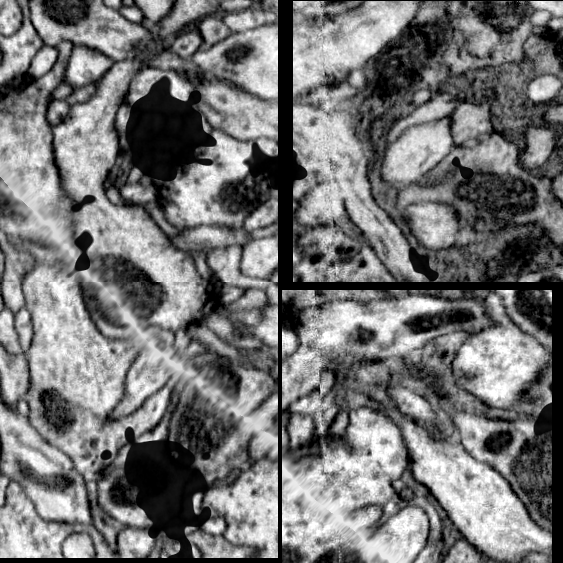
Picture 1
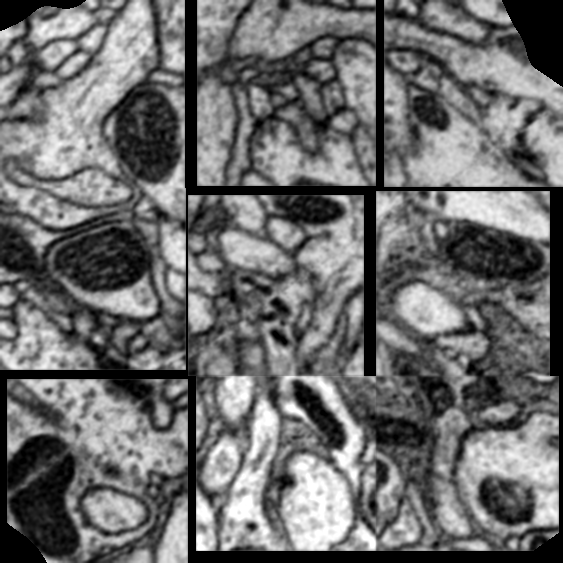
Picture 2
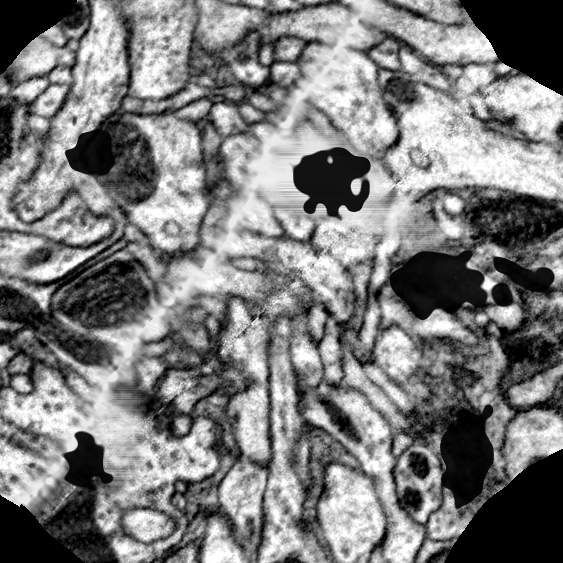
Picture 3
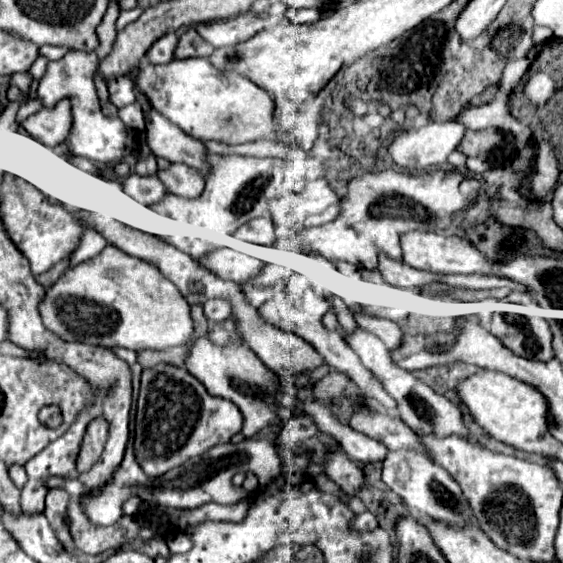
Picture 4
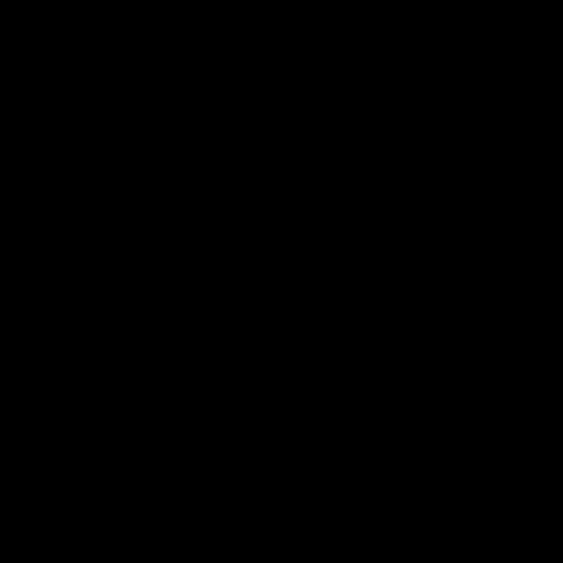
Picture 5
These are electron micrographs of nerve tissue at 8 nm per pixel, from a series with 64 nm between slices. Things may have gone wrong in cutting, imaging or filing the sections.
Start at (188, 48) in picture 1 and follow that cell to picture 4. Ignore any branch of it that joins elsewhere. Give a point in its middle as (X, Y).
(162, 52)

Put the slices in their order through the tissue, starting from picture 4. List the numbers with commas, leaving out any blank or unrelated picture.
4, 3, 2, 1

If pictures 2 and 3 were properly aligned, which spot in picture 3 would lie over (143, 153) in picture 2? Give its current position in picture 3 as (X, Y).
(126, 180)

